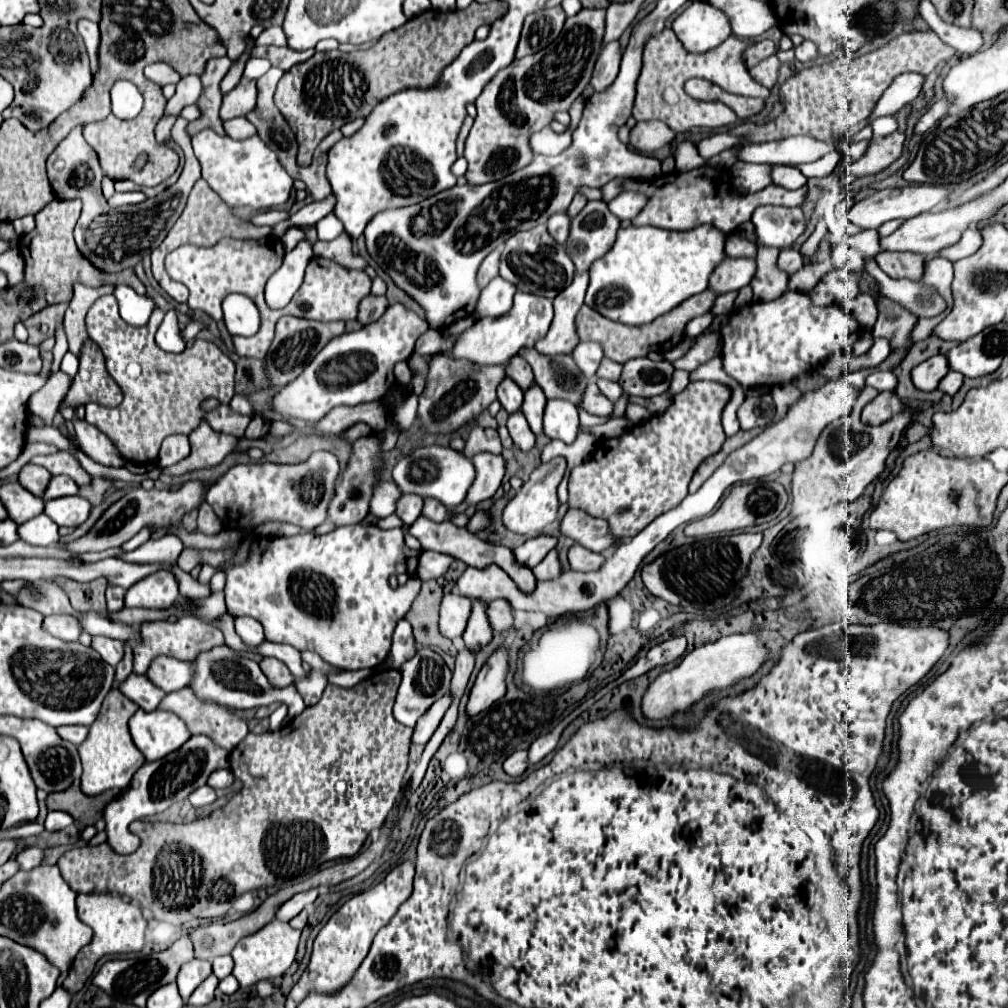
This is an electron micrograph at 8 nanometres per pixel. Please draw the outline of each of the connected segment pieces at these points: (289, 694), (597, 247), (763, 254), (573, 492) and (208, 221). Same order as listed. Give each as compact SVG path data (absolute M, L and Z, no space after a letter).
M227 645L213 647L209 651L203 651L195 657L193 661L193 679L189 683L189 689L207 703L217 703L227 709L251 709L251 707L261 707L261 705L271 705L271 703L285 703L289 707L289 715L297 717L303 709L305 703L301 695L297 693L295 685L275 689L269 685L267 677L259 669L259 665L241 651L233 651Z
M589 201L583 211L571 219L565 249L577 273L585 273L595 259L603 257L613 247L617 229L619 219L607 211L605 201Z
M763 247L757 253L757 273L751 279L753 301L771 301L787 291L789 275L777 269L780 250Z
M691 381L685 391L673 397L673 403L665 413L649 417L645 423L633 425L623 435L613 439L603 439L597 445L593 457L571 471L569 477L569 507L581 509L593 517L601 517L609 523L609 531L615 537L629 539L635 537L643 527L647 527L661 513L677 507L685 495L687 485L703 463L703 459L715 455L723 441L725 433L721 427L721 413L731 397L731 389L717 381Z
M199 179L191 193L189 193L189 199L187 199L187 205L181 213L181 217L175 221L175 225L169 229L167 237L163 239L163 243L151 253L151 271L153 271L153 277L157 279L157 283L177 301L177 303L185 303L187 301L187 287L183 283L177 283L173 281L171 277L167 277L165 273L165 267L163 267L163 259L169 251L177 249L179 245L185 245L185 243L191 243L191 245L199 245L199 247L211 247L215 245L219 239L223 237L233 237L233 239L263 239L271 233L271 227L257 227L249 221L243 221L239 219L237 215L233 215L233 209L207 185L205 179Z

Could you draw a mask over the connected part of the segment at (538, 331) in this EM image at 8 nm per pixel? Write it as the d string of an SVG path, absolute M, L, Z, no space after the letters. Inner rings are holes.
M517 291L513 309L507 315L501 315L499 319L477 319L471 327L467 327L461 335L457 335L457 341L447 353L451 359L467 359L477 365L503 365L511 355L517 355L521 347L533 347L549 329L553 311L551 301L547 297L521 293Z

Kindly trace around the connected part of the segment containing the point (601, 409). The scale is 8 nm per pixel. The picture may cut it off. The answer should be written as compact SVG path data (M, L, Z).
M591 381L587 385L587 389L585 389L585 393L583 393L581 401L579 401L579 407L583 411L593 413L593 415L611 415L613 413L611 401L599 391L599 387L597 387L595 381Z

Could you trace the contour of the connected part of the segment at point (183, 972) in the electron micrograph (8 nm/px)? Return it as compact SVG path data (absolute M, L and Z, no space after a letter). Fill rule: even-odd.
M193 959L179 969L177 985L179 985L179 993L185 999L185 1003L187 1003L189 995L197 989L197 985L201 981L205 981L209 975L211 975L211 963L205 959Z

